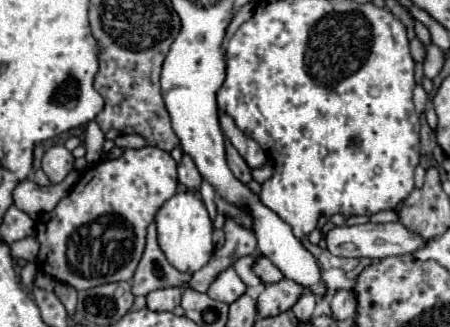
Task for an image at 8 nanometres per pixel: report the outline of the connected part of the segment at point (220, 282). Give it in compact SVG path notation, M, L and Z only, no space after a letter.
M230 265L215 277L215 281L209 285L207 295L211 299L223 301L223 303L233 303L235 299L239 299L245 293L245 289L247 287L243 285L243 281L239 279L239 275L235 273L235 269Z

